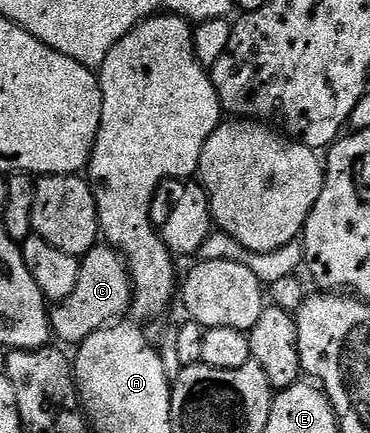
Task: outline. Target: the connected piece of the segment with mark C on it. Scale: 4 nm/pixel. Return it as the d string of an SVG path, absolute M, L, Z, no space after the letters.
M107 245L92 247L81 256L78 283L70 297L55 304L49 310L49 323L53 336L61 344L79 345L86 337L121 318L131 306L131 276L127 264L115 248Z

